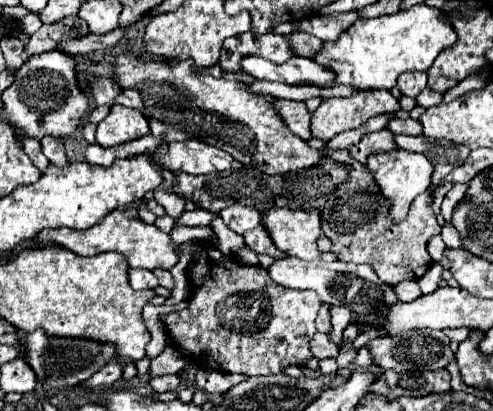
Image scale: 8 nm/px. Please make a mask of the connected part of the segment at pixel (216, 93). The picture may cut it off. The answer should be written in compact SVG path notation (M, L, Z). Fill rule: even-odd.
M121 53L113 63L113 81L121 89L113 103L139 109L149 121L151 133L165 141L187 141L191 137L219 147L245 167L267 175L315 167L321 153L293 135L273 107L271 95L255 95L237 81L215 79L207 71L195 69L191 61L139 61L131 53Z

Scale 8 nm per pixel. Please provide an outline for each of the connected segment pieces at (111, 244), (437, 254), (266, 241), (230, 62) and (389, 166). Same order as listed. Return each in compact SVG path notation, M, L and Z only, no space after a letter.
M135 207L129 209L121 209L121 211L111 211L103 221L99 221L97 225L85 229L85 231L75 231L75 229L49 229L49 231L41 231L37 235L35 241L41 243L55 243L61 245L77 255L97 255L97 253L105 253L105 251L119 251L127 257L131 267L139 267L139 269L171 269L179 257L175 253L177 245L171 241L171 237L167 233L163 233L161 229L157 229L155 225L147 225L141 221L139 213Z
M437 235L437 237L433 237L433 239L429 241L427 251L429 251L429 255L431 255L431 259L433 259L433 261L439 261L439 259L443 257L443 249L445 249L445 243L441 241L441 237L439 237L439 235Z
M261 225L255 227L255 229L251 229L251 233L245 233L243 239L245 239L247 247L253 249L255 253L265 253L265 255L269 255L269 257L273 257L273 259L285 257L285 253L279 253L279 249L275 249L275 245L273 245L269 233L267 233Z
M249 31L239 37L231 37L223 43L221 61L219 61L223 73L229 73L229 71L239 73L241 71L239 59L247 57L247 55L259 55L259 57L265 57L273 63L283 63L289 57L293 57L285 35L273 35L273 33L255 35Z
M395 149L391 153L375 153L367 159L367 167L375 175L375 181L377 181L379 189L383 191L383 197L391 203L391 217L395 223L399 223L399 221L403 221L403 217L407 217L411 201L419 193L427 191L427 187L431 185L433 165L421 153L411 153L405 149Z

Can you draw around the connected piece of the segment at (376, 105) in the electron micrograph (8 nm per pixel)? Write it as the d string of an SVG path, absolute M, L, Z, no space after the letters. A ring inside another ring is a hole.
M363 91L351 97L325 99L311 115L311 133L329 141L337 133L361 127L367 119L381 113L397 113L399 101L389 91Z

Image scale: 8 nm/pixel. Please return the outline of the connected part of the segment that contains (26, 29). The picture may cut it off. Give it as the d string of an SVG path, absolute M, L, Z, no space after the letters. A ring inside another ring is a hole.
M29 13L24 18L20 19L19 23L21 25L21 28L23 28L22 32L29 35L35 33L40 29L41 25L43 25L43 23L41 23L39 15L33 13Z

